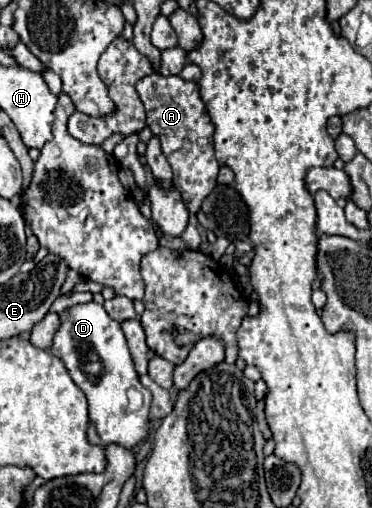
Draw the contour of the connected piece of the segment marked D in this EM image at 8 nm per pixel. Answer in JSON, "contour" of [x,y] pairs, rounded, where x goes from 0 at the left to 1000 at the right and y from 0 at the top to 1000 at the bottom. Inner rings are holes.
{"contour":[[[234,594],[212,598],[175,618],[164,618],[169,638],[159,654],[148,657],[142,681],[132,693],[153,701],[175,724],[185,728],[196,752],[223,768],[234,780],[239,795],[239,846],[234,846],[234,866],[255,878],[293,878],[293,874],[325,874],[331,882],[363,882],[379,866],[395,862],[401,846],[401,795],[406,795],[406,776],[395,764],[379,760],[374,740],[358,724],[358,709],[325,650],[325,638],[298,630],[272,598]],[[228,693],[255,693],[272,709],[272,732],[266,736],[239,736],[228,732],[228,713],[223,697]],[[368,764],[384,776],[384,799],[368,811],[341,811],[341,768]]]}

